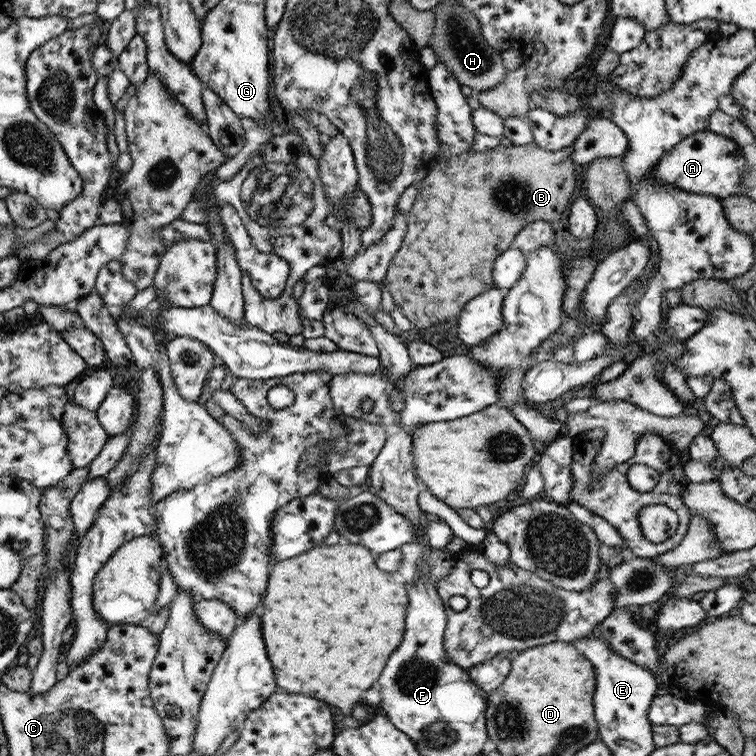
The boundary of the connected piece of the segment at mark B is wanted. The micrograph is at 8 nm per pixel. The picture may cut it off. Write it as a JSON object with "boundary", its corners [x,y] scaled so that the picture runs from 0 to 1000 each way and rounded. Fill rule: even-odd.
{"boundary":[[[706,190],[659,192],[642,201],[619,196],[606,206],[579,214],[569,225],[553,243],[553,258],[537,284],[540,302],[534,320],[503,373],[548,433],[563,435],[604,421],[620,398],[653,380],[653,345],[676,327],[690,302],[706,292],[729,295],[743,288],[762,251],[762,222],[755,204],[757,192],[741,198],[722,198]]]}

